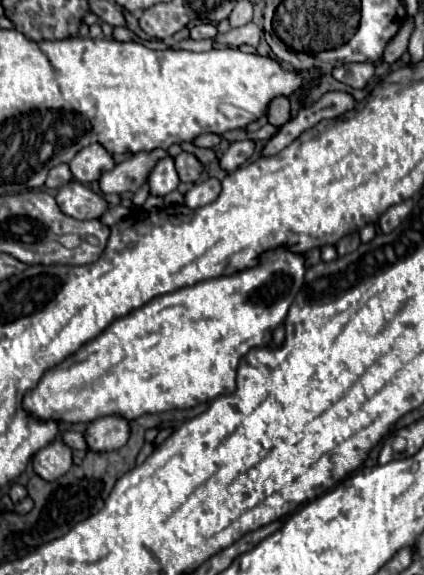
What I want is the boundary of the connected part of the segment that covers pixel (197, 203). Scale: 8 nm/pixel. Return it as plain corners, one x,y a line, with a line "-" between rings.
209,178
205,182
195,184
187,194
185,194
185,204
189,208
201,208
207,206
211,202
215,202
215,198
221,192
221,182
217,178

